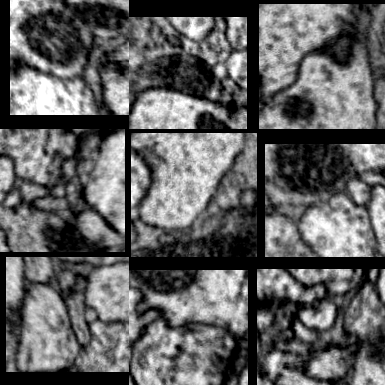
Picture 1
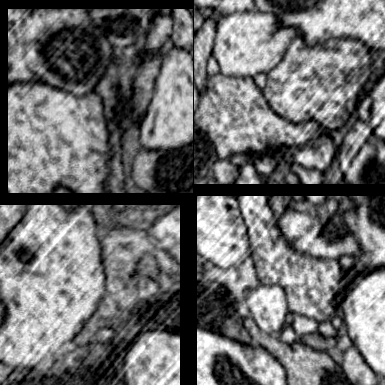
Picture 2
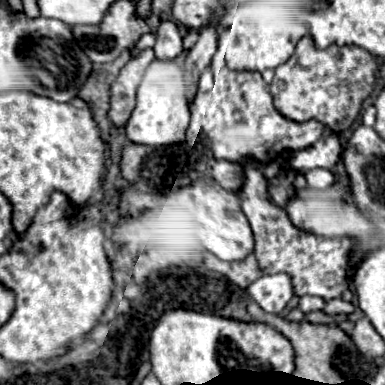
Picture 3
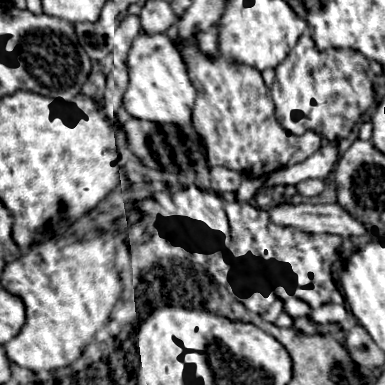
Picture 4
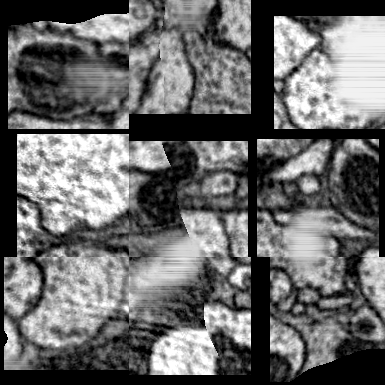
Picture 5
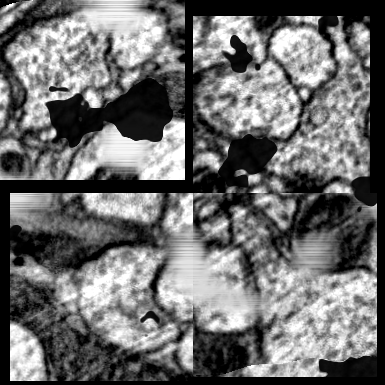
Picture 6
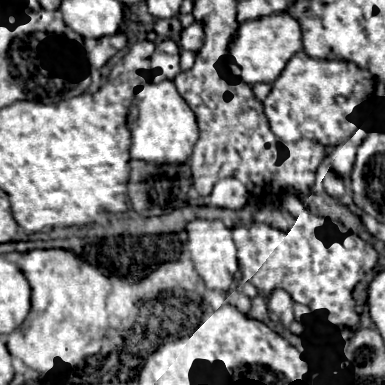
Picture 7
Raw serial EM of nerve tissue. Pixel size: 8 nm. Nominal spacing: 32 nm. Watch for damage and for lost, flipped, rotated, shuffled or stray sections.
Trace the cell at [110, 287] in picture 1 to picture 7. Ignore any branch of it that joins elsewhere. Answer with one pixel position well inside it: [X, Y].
[256, 54]

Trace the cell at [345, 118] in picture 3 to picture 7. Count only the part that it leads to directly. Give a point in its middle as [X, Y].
[325, 101]

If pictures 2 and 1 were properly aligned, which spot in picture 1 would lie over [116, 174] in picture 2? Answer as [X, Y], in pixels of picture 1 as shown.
[369, 38]

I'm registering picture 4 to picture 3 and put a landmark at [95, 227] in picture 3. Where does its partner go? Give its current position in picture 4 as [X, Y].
[106, 228]

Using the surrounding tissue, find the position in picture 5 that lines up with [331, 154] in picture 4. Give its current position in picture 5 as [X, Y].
[324, 149]

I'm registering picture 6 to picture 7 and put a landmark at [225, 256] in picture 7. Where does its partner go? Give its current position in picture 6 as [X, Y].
[120, 41]

